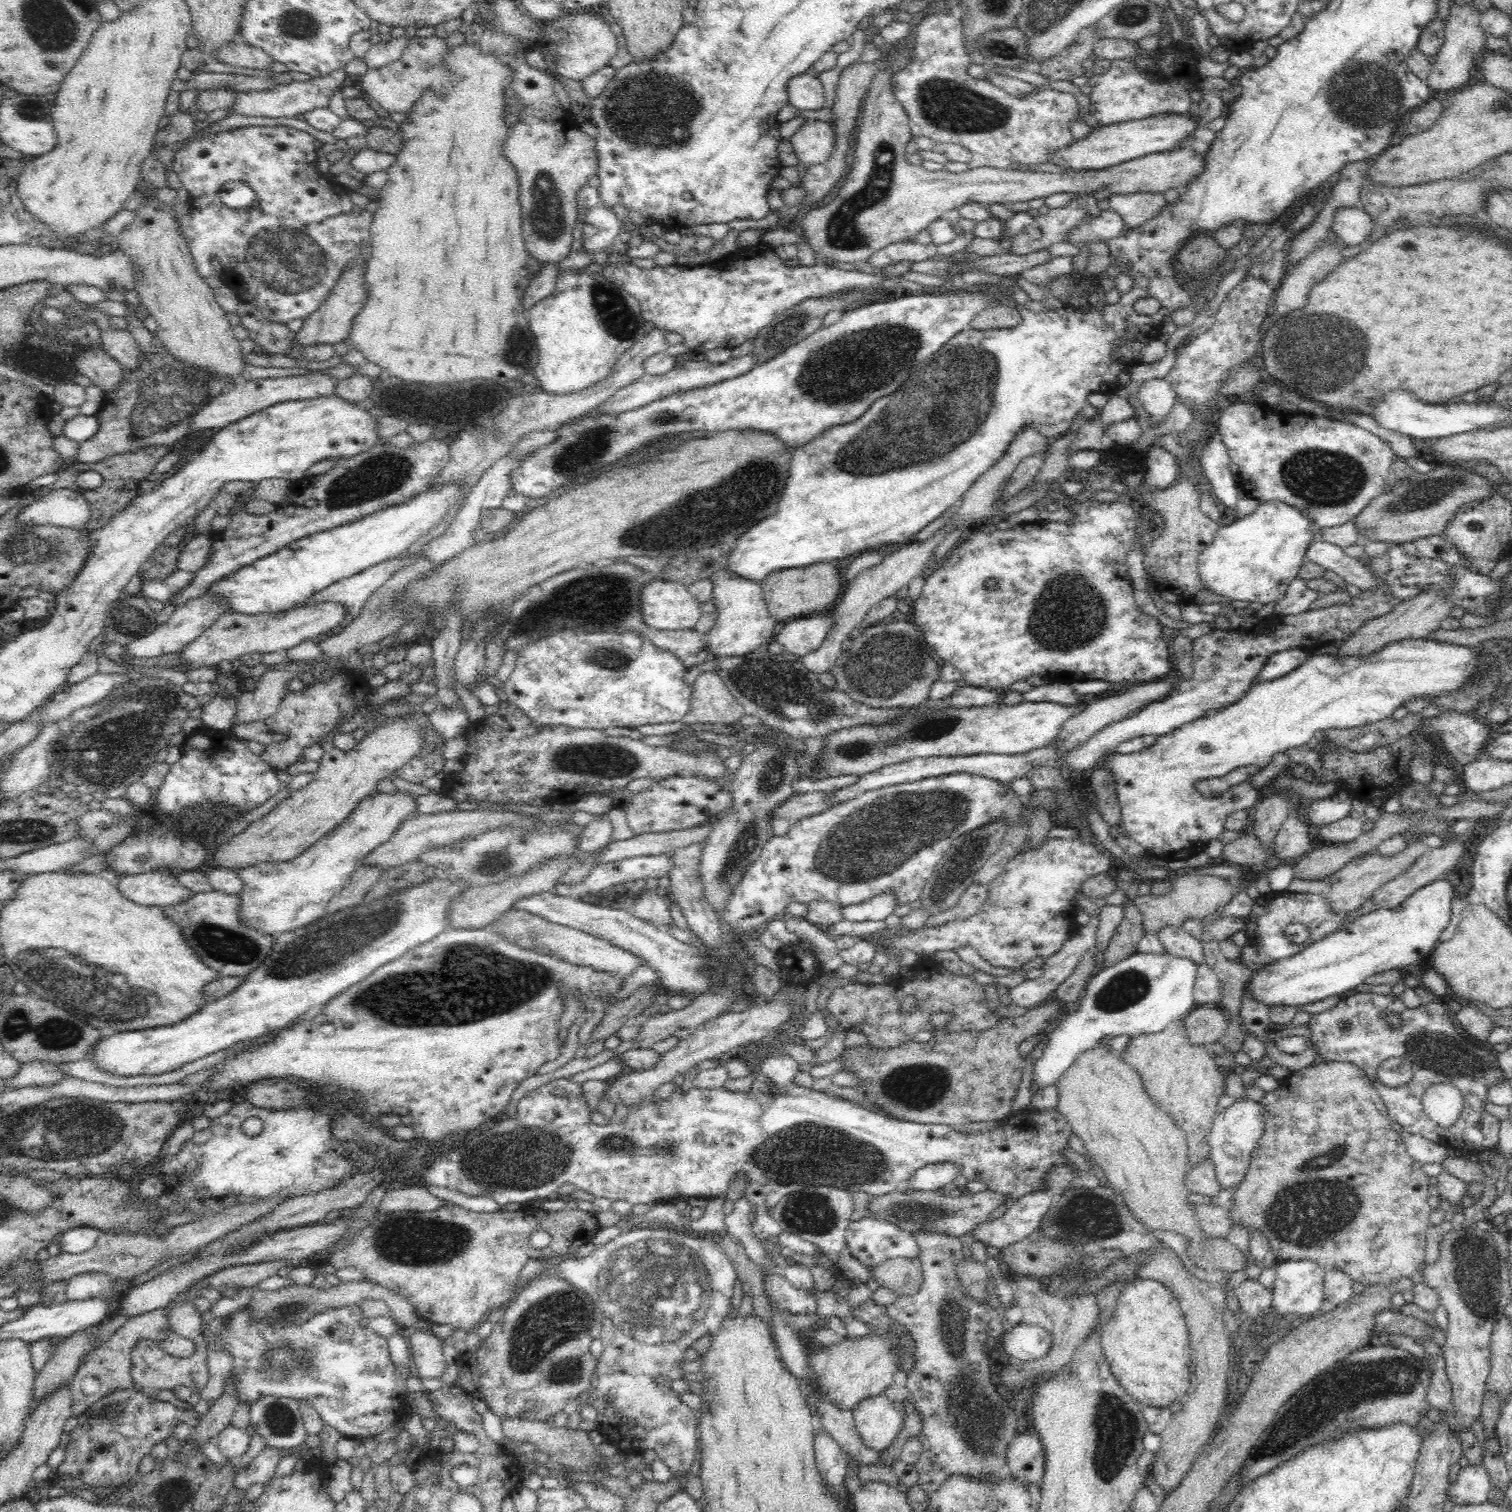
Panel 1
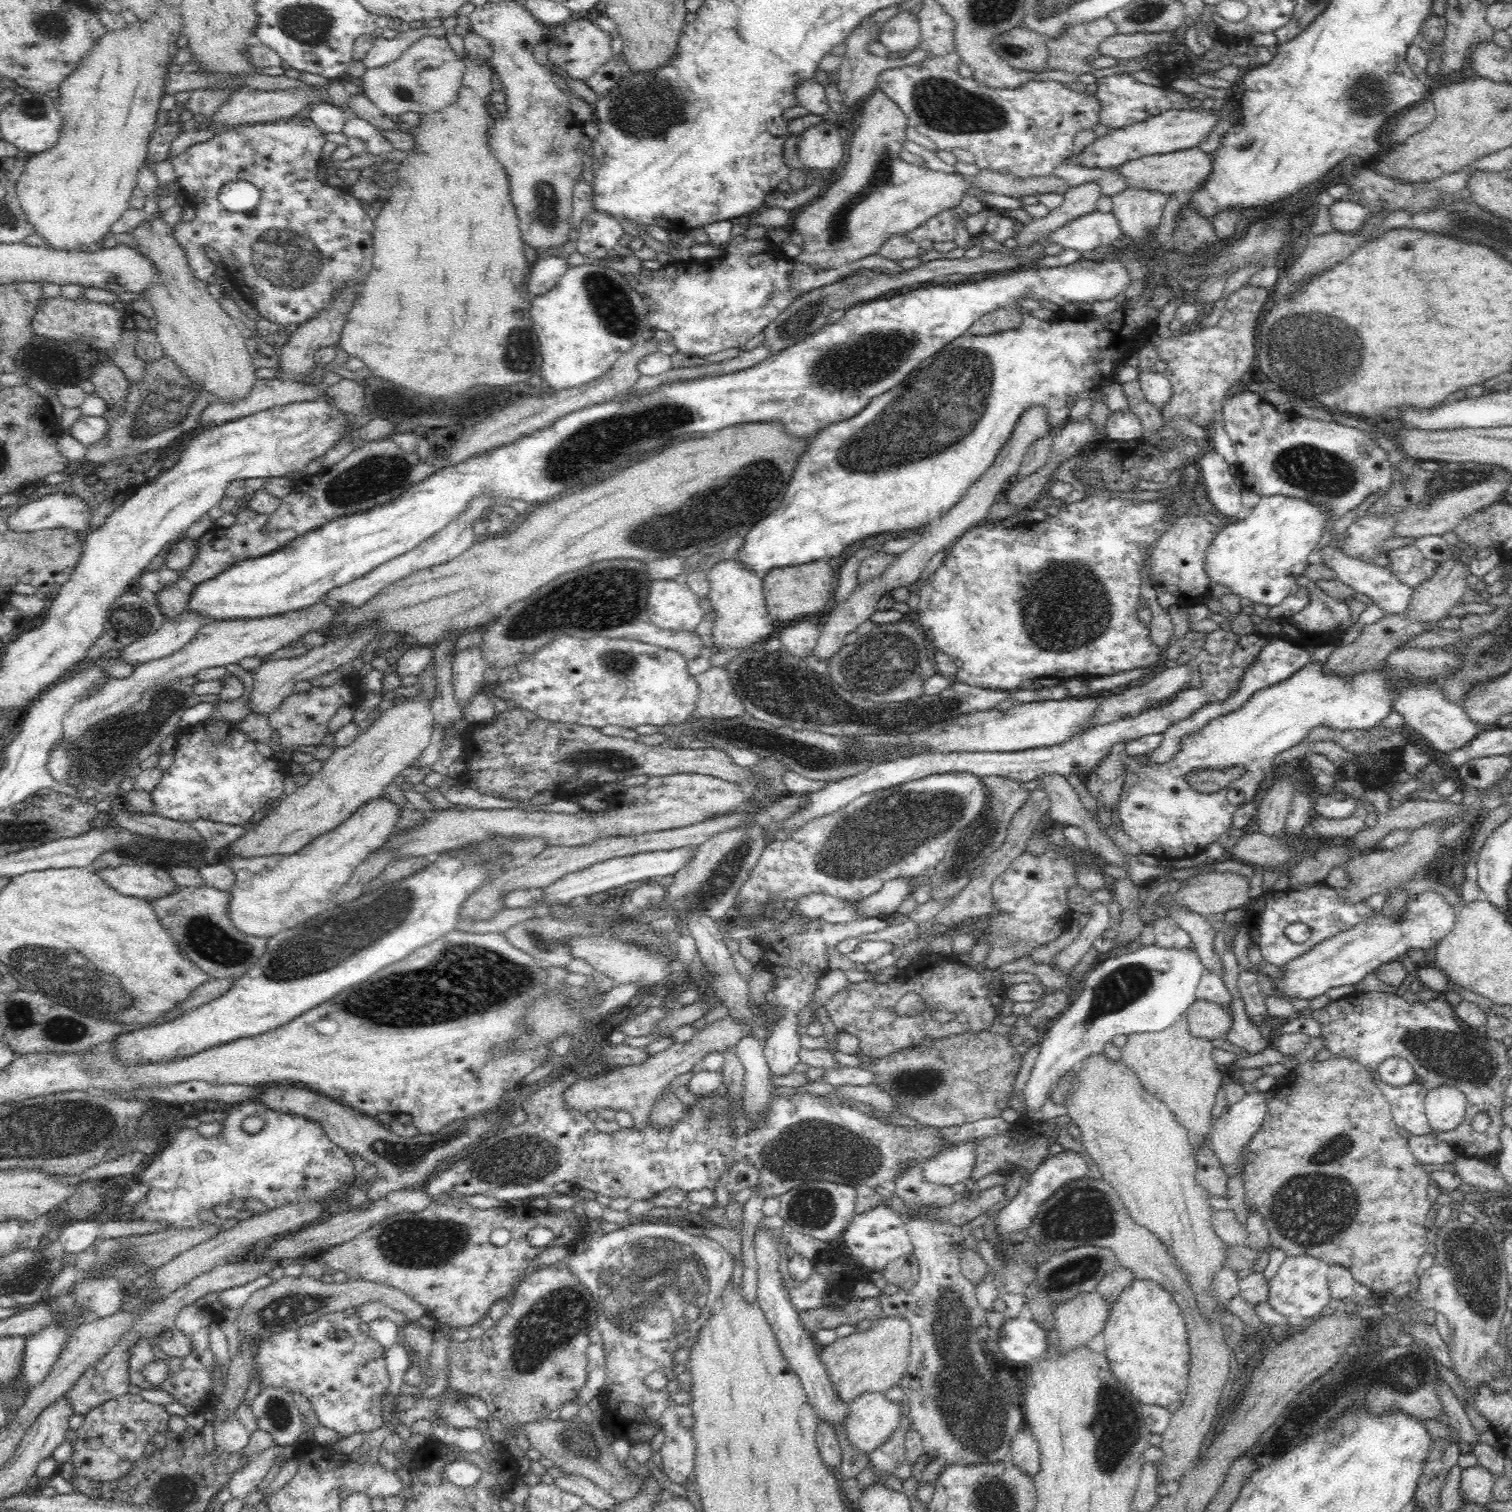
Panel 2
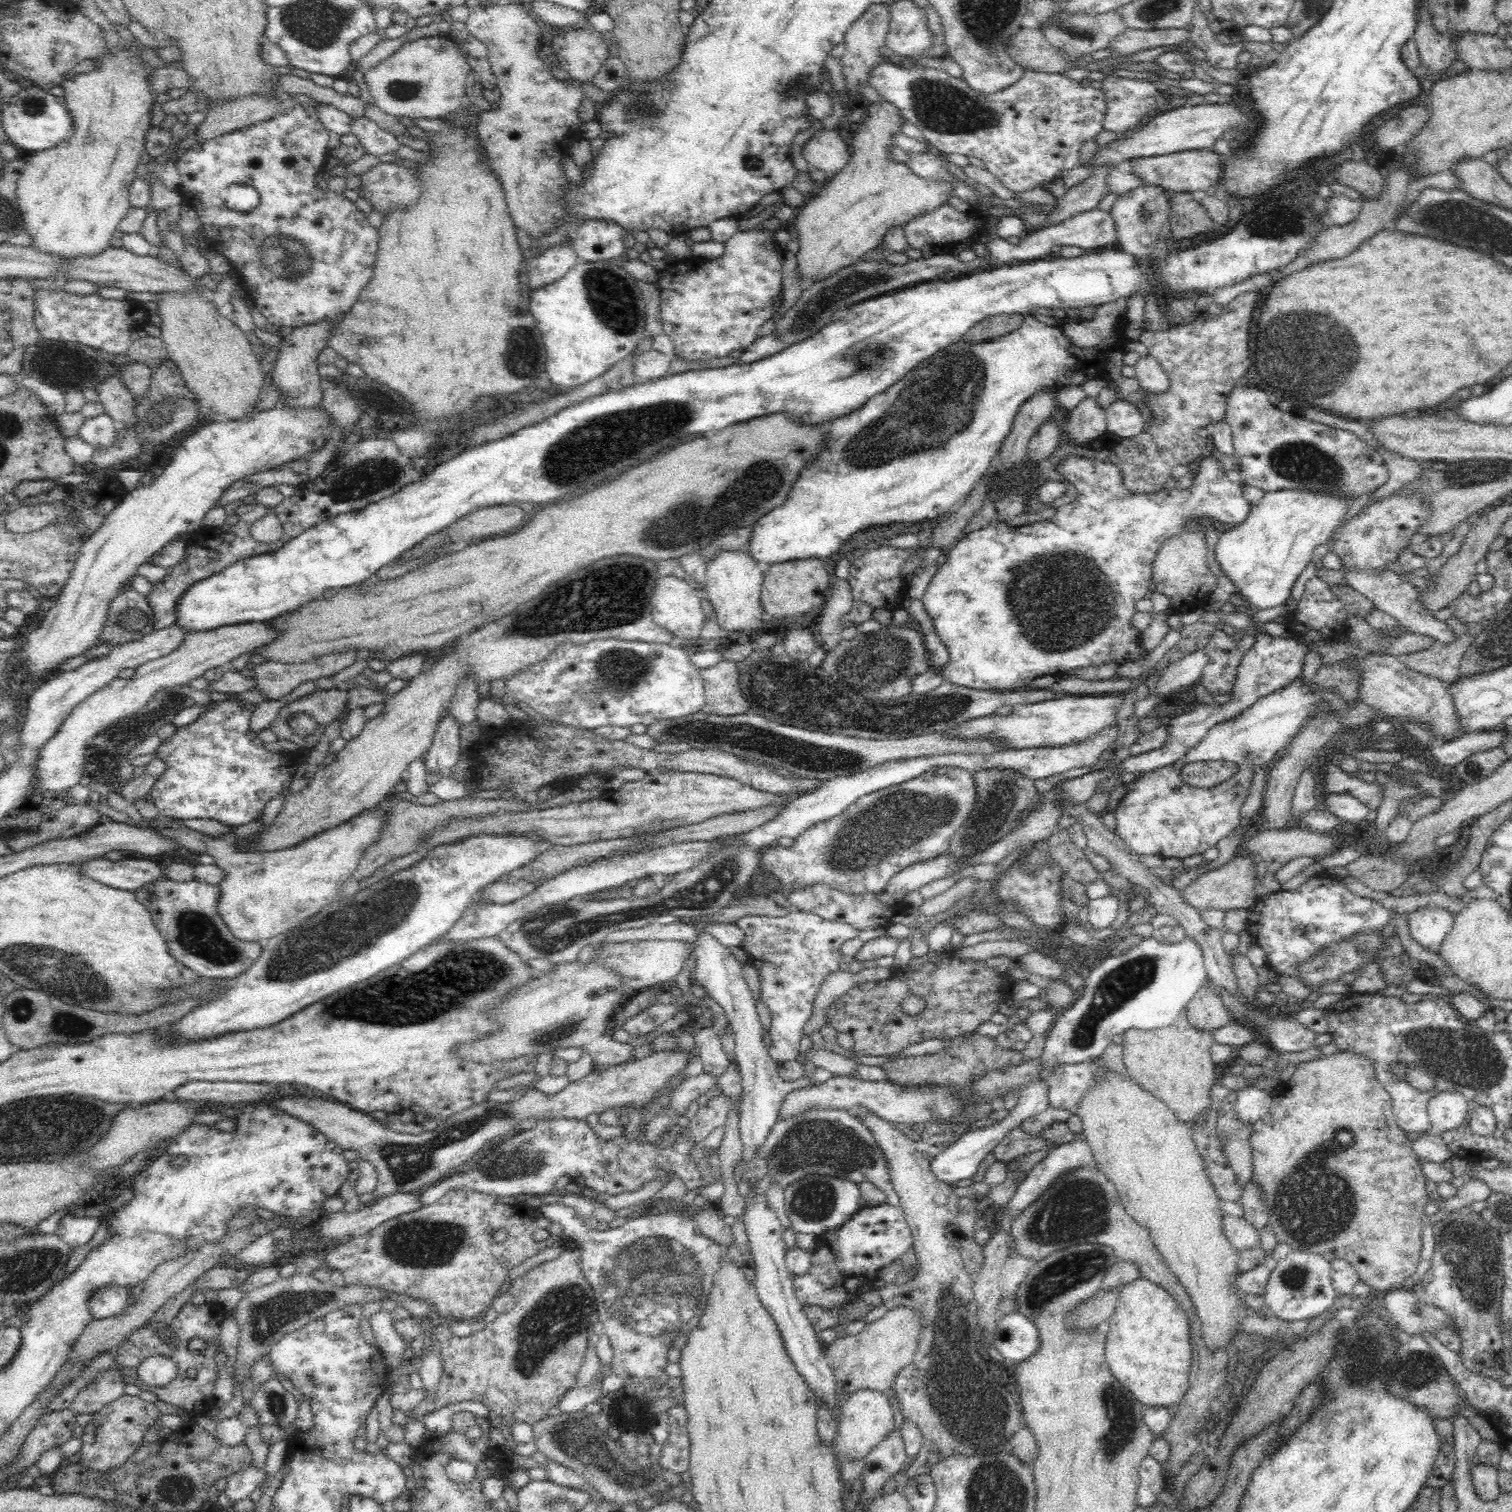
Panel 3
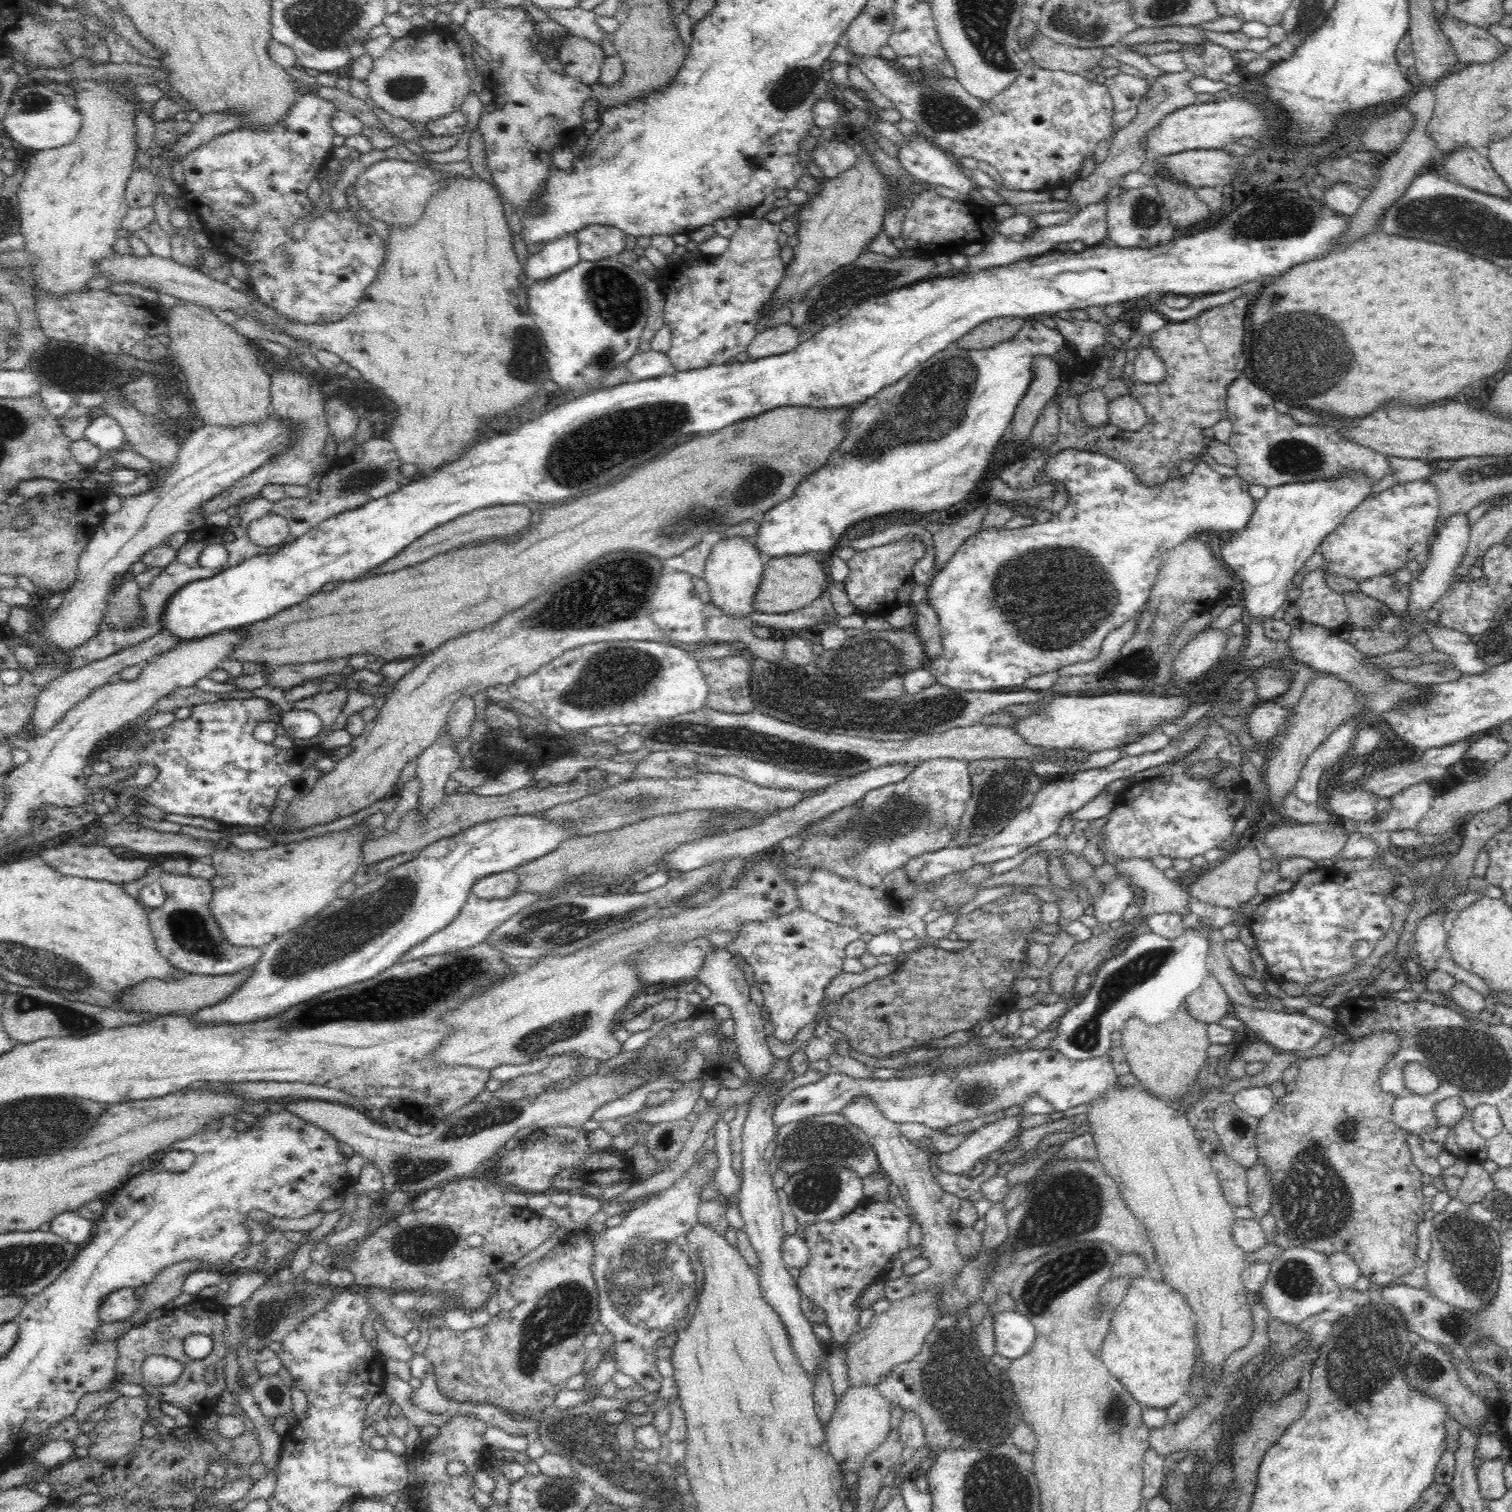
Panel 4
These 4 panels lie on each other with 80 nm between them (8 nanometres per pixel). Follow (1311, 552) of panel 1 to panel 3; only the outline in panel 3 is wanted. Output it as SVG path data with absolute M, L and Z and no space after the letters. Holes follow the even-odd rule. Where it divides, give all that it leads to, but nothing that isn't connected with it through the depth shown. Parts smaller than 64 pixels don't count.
M1389 569L1370 570L1370 572L1345 572L1344 577L1346 577L1346 581L1351 588L1369 598L1378 611L1394 617L1405 628L1405 631L1430 637L1434 639L1434 642L1442 645L1454 642L1454 639L1458 636L1446 622L1434 618L1433 614L1420 604L1419 593L1413 583L1404 582L1398 574Z

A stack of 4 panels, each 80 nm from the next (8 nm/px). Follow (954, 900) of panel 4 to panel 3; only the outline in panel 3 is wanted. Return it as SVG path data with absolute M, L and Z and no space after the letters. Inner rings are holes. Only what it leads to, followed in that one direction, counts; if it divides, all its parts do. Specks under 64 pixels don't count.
M823 882L810 884L806 888L798 888L789 895L790 902L794 909L810 912L824 918L824 920L846 923L853 926L856 930L880 930L884 931L893 924L904 924L910 928L914 928L911 939L911 953L913 956L924 956L930 951L929 942L926 934L920 925L916 925L916 919L920 916L920 906L909 906L903 902L889 909L877 898L879 893L864 892L864 894L852 894L851 892L842 892L839 889L832 888Z

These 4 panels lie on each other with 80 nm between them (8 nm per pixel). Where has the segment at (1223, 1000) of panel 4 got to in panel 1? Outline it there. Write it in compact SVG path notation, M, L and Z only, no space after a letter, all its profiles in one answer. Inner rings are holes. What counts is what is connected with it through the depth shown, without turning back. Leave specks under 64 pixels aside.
M1196 1004L1184 1018L1188 1041L1192 1044L1215 1044L1230 1026L1229 1018L1220 1006Z

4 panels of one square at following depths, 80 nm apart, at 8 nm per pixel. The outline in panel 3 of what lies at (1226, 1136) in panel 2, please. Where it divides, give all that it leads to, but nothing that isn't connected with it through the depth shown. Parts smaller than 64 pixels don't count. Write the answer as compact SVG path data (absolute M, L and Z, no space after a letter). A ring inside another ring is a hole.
M1246 1087L1237 1092L1236 1111L1243 1122L1256 1122L1266 1115L1271 1108L1273 1091Z

